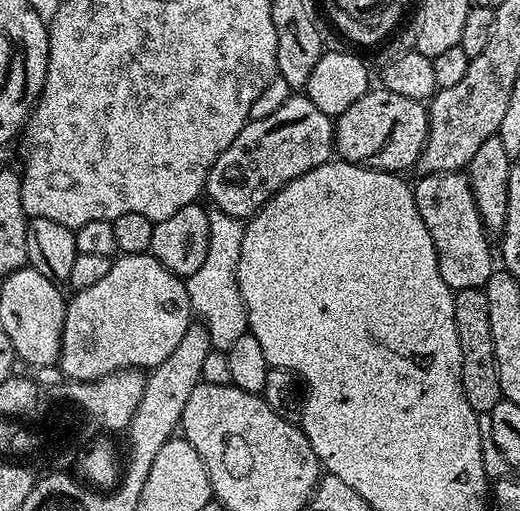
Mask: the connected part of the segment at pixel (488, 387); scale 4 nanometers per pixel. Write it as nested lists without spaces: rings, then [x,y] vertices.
[[[479,287],[462,289],[454,294],[454,325],[458,329],[458,345],[462,349],[462,393],[466,393],[466,401],[477,413],[487,413],[498,405],[500,400],[500,374],[494,357],[494,337],[490,333],[490,301],[486,301],[486,293]]]

